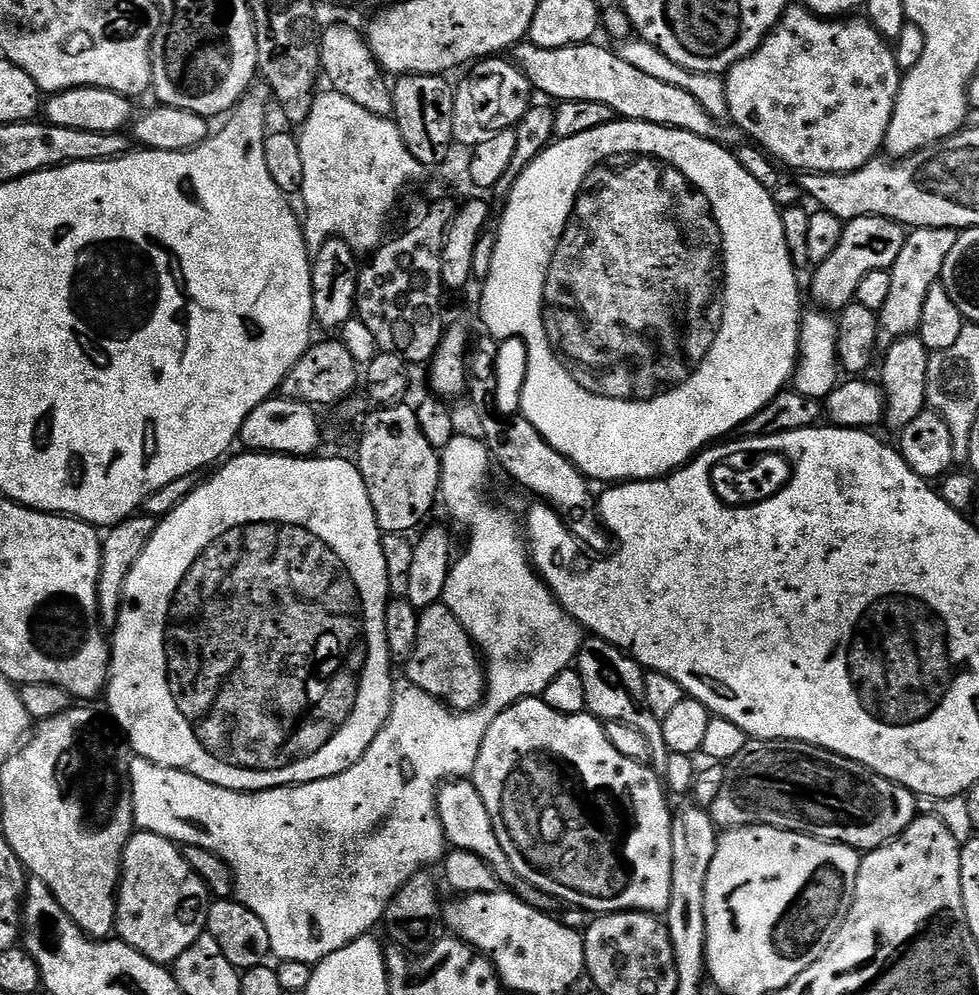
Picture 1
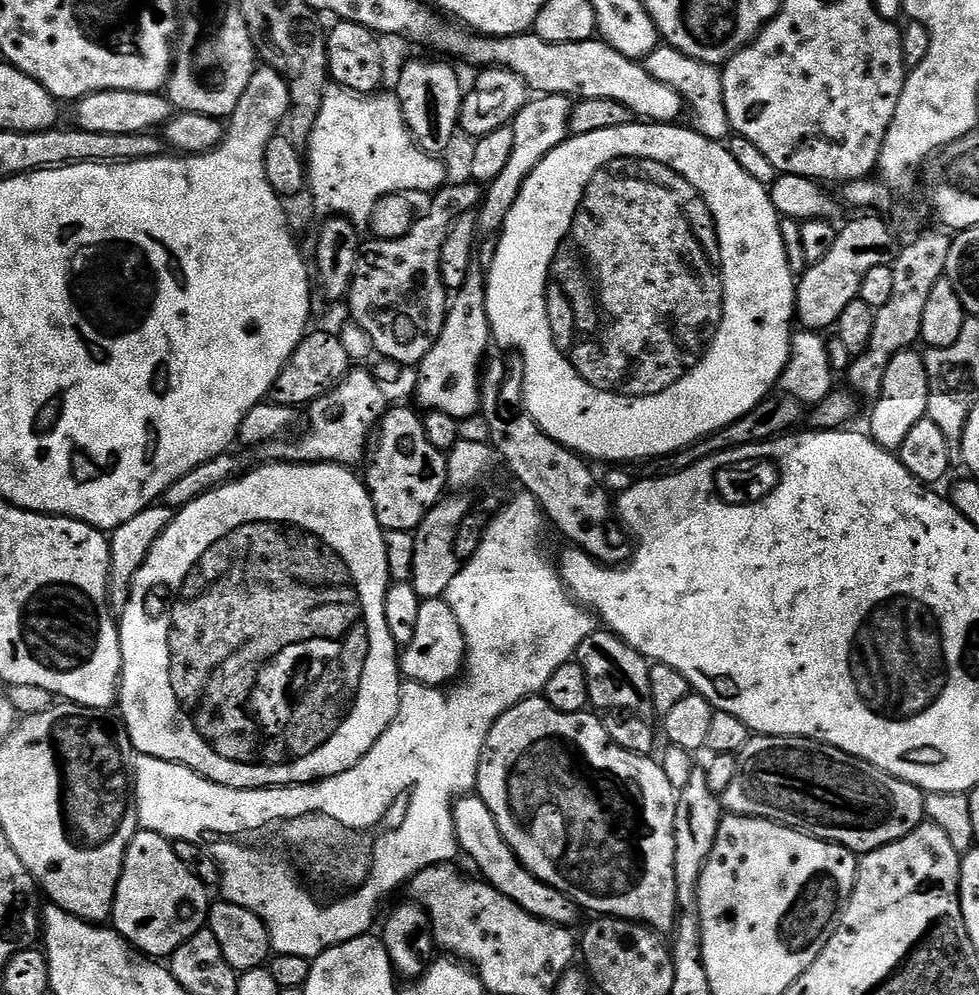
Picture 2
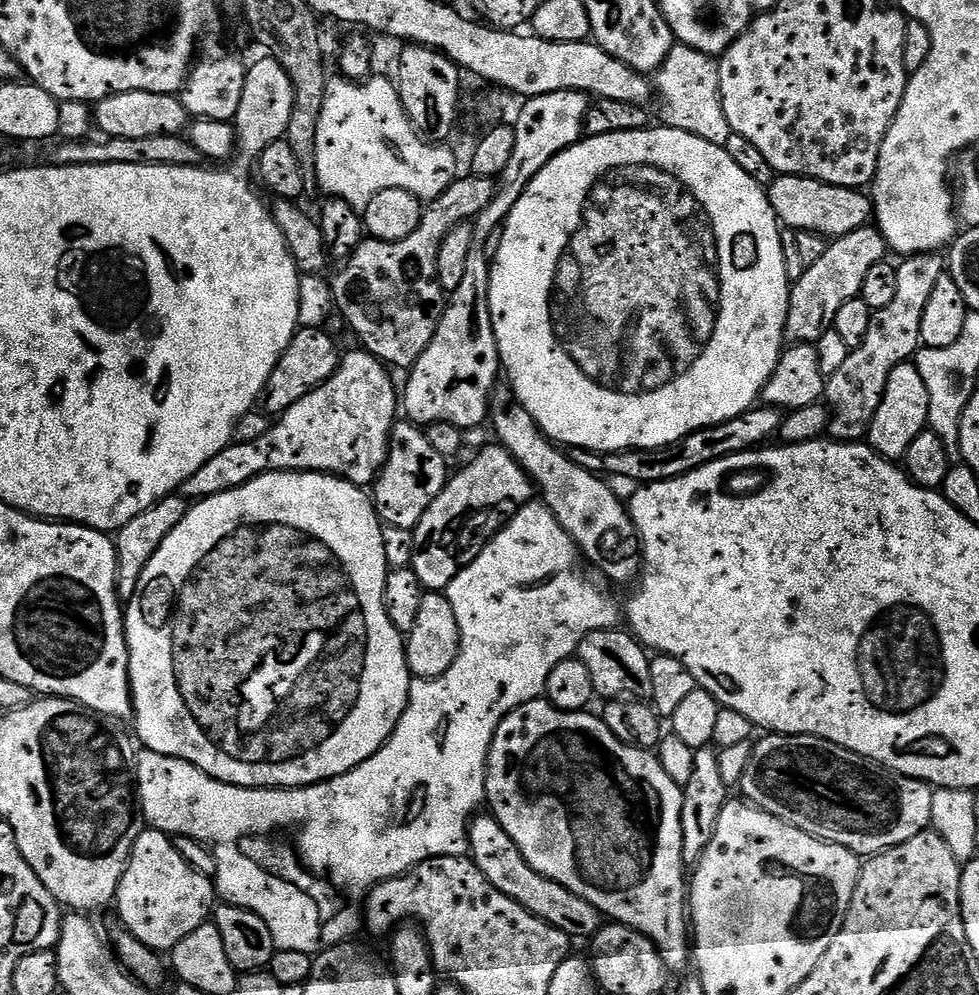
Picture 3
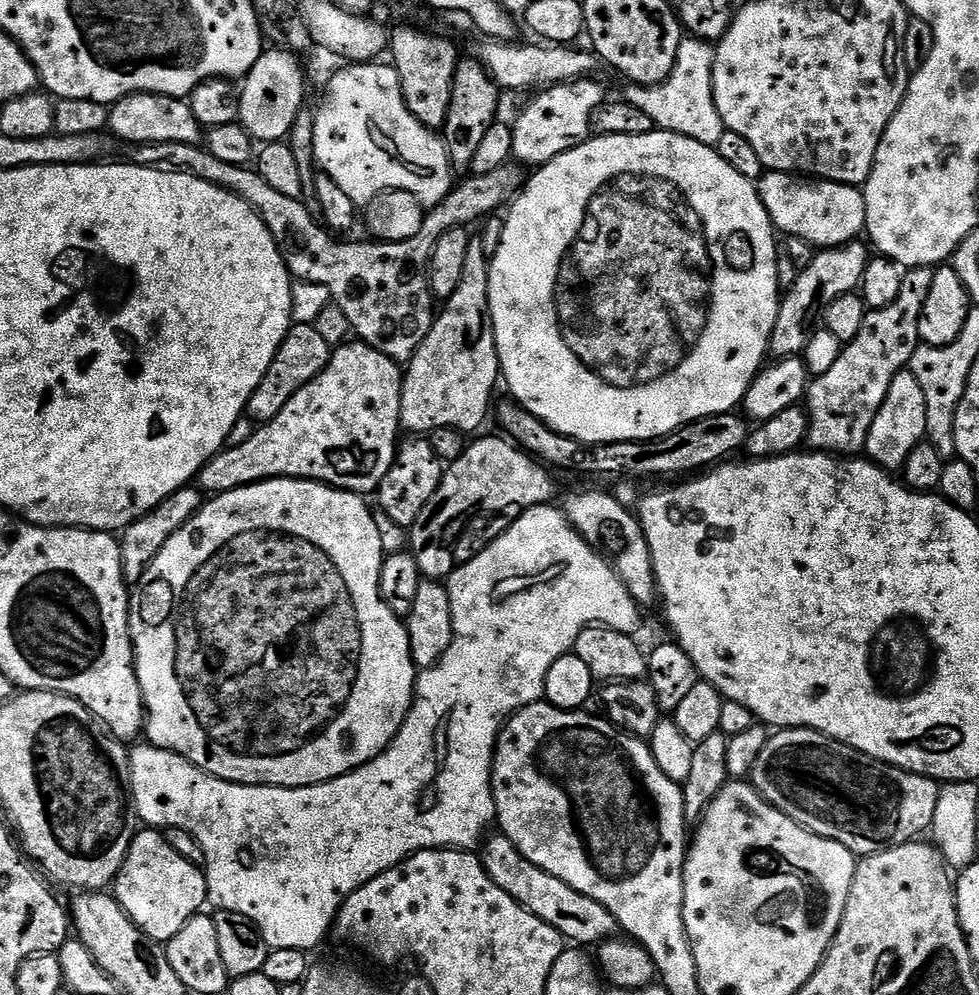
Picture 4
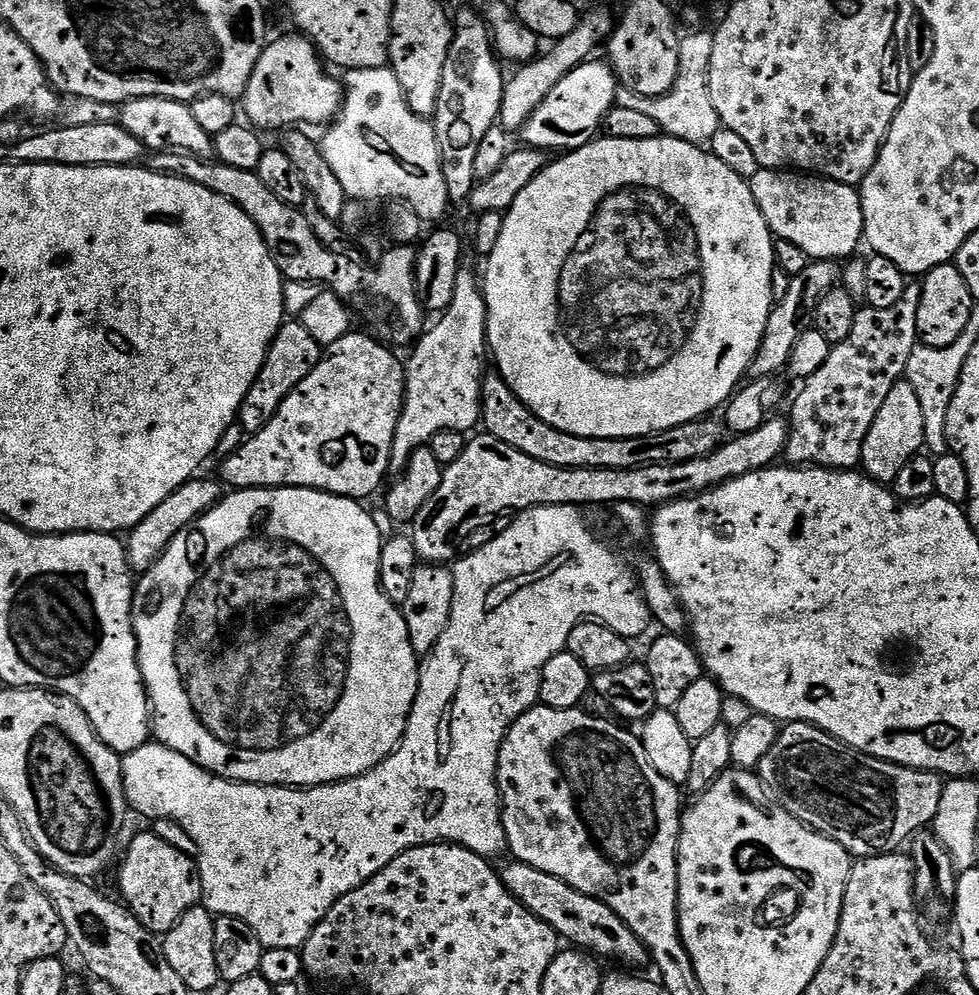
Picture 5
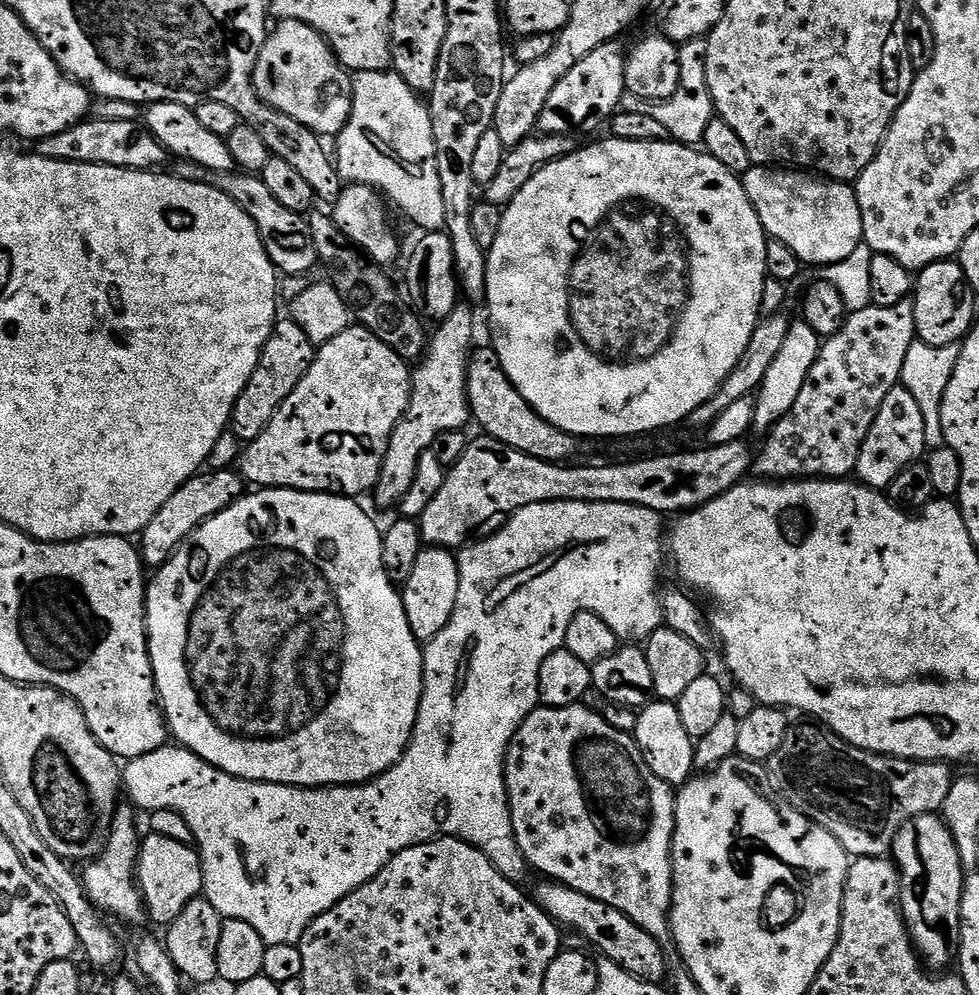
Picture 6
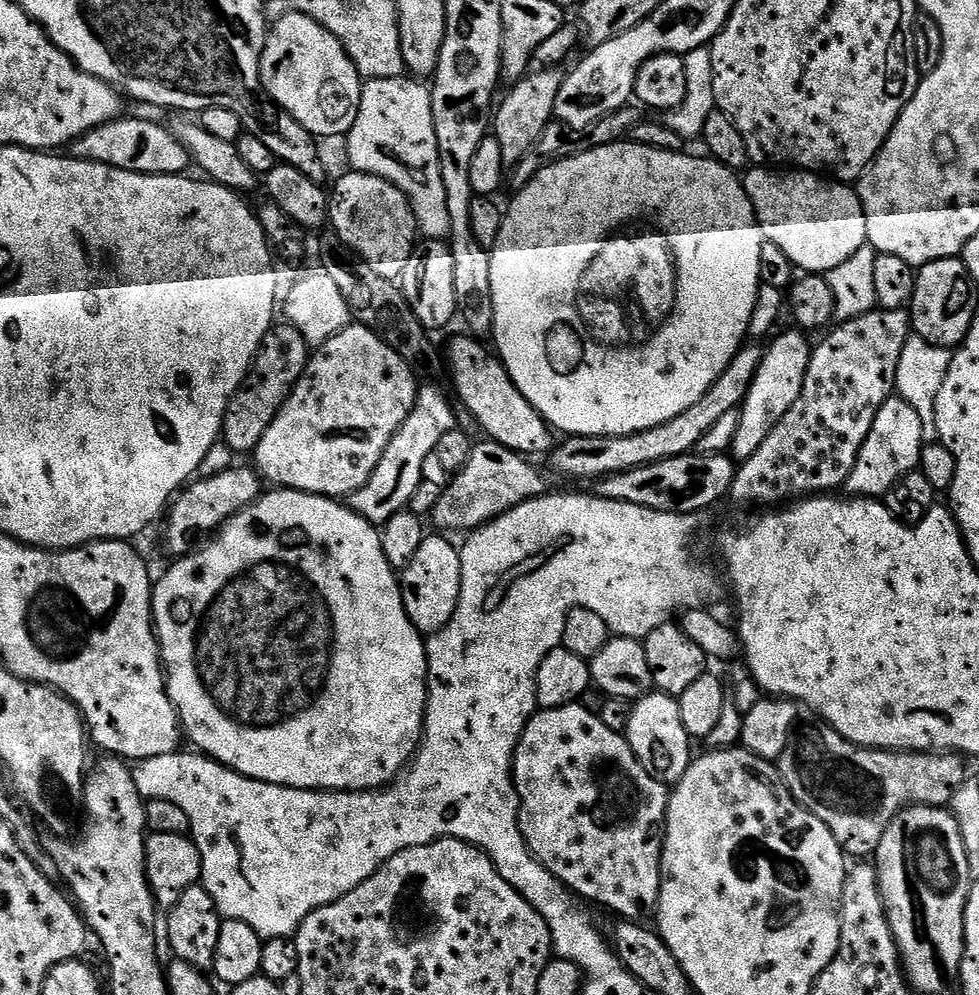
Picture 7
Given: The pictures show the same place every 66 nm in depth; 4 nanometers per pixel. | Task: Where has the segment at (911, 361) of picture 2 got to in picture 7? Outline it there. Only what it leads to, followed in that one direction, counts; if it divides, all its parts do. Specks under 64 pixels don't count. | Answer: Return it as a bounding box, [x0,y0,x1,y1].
[847,395,926,498]

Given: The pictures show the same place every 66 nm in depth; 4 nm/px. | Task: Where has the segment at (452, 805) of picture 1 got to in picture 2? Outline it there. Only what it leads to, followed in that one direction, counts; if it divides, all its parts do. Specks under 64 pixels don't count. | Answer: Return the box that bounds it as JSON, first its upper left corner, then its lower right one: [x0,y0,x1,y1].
[452,794,582,929]

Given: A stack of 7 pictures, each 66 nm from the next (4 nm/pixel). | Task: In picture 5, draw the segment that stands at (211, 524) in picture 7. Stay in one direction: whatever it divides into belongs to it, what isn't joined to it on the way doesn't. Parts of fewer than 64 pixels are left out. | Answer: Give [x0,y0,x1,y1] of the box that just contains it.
[127,478,222,573]

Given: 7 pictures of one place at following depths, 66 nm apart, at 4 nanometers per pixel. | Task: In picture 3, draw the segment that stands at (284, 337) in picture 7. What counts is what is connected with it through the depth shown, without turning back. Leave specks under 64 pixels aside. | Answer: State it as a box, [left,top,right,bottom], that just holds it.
[258,328,341,418]

